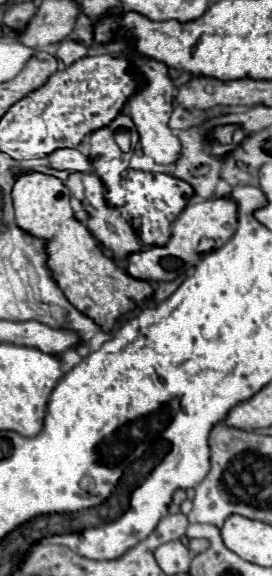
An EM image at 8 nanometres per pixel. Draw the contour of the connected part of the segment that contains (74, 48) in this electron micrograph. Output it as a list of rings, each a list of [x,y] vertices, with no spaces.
[[[71,38],[63,40],[63,42],[59,44],[57,52],[55,52],[55,58],[57,58],[57,60],[61,60],[65,66],[69,66],[69,64],[77,62],[77,60],[79,60],[79,58],[83,58],[83,56],[87,56],[87,46],[79,44],[79,42],[71,40]]]

